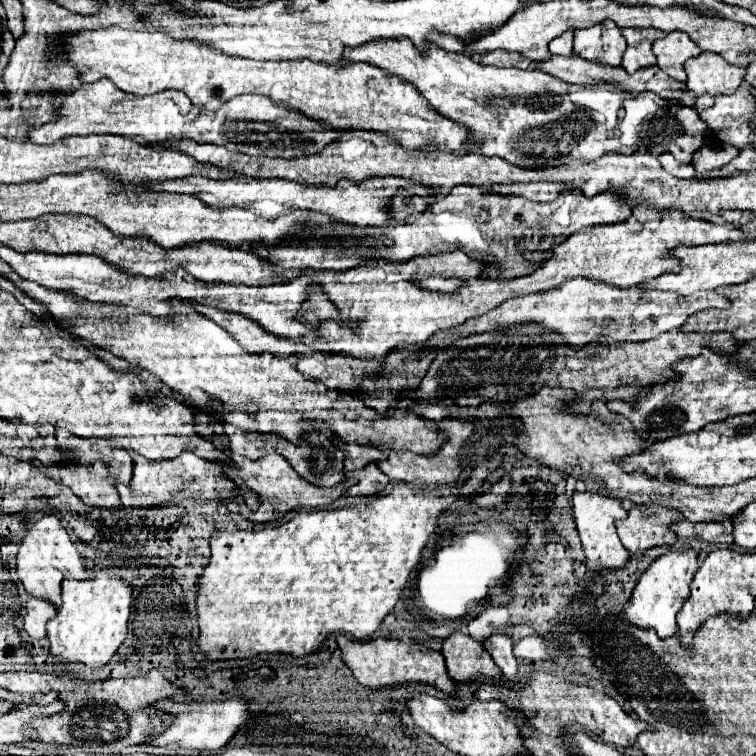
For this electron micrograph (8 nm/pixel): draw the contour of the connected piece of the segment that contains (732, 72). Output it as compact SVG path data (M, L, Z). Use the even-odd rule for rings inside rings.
M701 52L685 64L687 88L695 94L731 94L741 84L745 70L725 62L719 54Z

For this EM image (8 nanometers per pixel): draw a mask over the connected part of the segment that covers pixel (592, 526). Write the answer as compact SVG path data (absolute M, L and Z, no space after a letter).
M575 492L573 494L573 516L577 524L577 532L585 550L587 566L591 570L607 570L607 568L623 568L629 560L627 548L621 544L615 520L627 518L627 510L623 508L623 502L609 496L595 496L595 492Z

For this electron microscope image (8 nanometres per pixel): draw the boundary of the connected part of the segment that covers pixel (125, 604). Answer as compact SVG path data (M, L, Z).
M99 568L93 578L83 582L65 578L63 606L57 610L57 616L47 622L51 654L61 656L61 662L85 662L89 666L107 664L127 636L129 614L131 586L123 578L113 576L111 568Z

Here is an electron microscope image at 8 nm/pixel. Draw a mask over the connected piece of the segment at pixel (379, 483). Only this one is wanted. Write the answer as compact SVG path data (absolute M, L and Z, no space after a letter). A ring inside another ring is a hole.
M369 464L369 466L365 466L365 468L361 468L361 470L353 470L353 472L347 470L345 476L357 480L357 482L347 490L349 496L371 496L371 494L377 494L377 492L381 492L381 490L387 486L387 482L389 482L389 478L387 478L375 464Z

